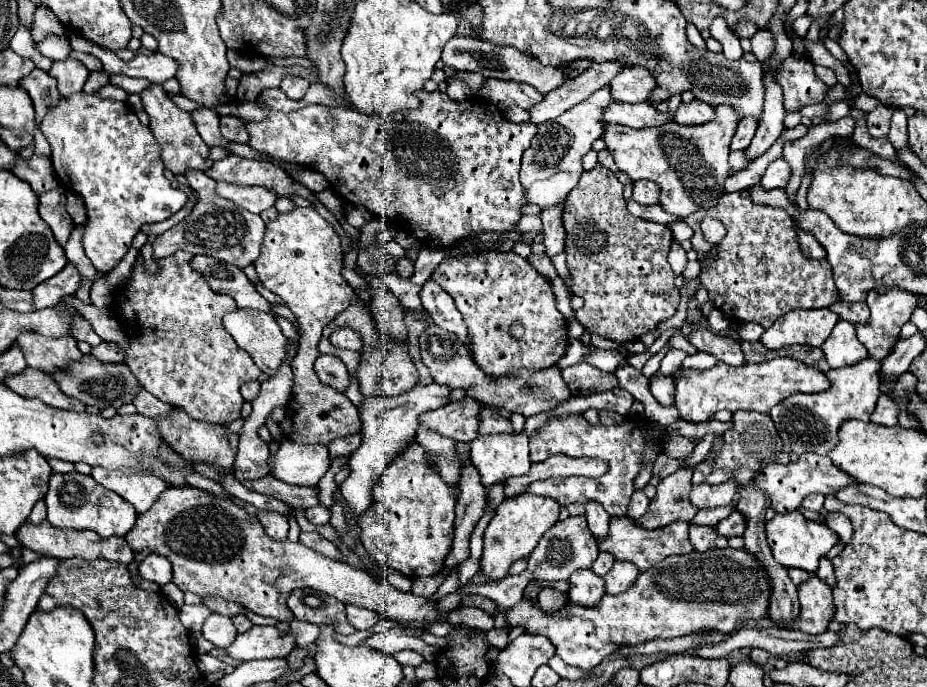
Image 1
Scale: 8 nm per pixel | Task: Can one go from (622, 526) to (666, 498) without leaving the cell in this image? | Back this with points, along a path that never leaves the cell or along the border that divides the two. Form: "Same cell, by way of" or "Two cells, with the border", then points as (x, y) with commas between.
Two cells, with the border (634, 520), (638, 528), (646, 530), (665, 528), (676, 524), (676, 522), (687, 522), (690, 524)

